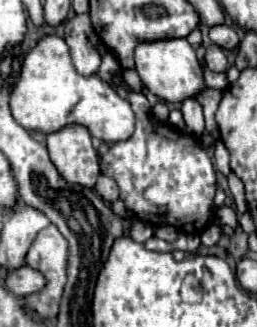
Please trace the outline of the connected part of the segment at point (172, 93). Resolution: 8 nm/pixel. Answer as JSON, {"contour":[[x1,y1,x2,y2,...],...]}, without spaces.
{"contour":[[173,38,173,40,161,40,161,42,149,42,149,44,141,44,135,50,135,70,139,72,143,86,153,92,155,96,159,96,161,100,173,104,173,102,183,102,187,98,195,98,201,106,203,106,203,114,205,114,205,130,213,136,219,138,219,130,217,130,217,122,215,122,215,112,217,106,221,102,221,90,213,90,207,88,203,82,203,70,201,64,195,56,195,50,191,48,191,44,185,38]]}

